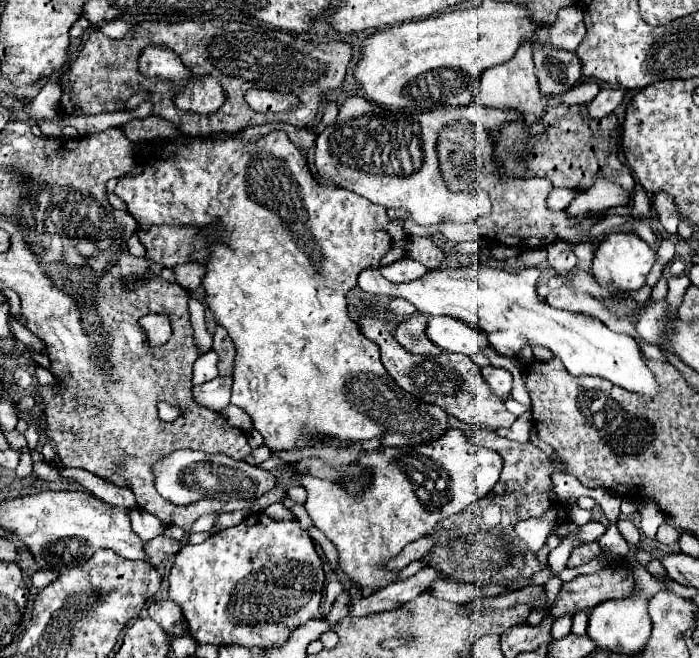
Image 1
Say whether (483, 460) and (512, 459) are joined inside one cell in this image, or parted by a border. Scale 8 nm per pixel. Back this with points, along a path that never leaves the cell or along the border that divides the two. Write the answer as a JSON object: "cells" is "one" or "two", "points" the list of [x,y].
{"cells":"two","points":[[478,500],[487,497],[495,488],[504,465],[499,453],[494,449],[475,445],[469,439],[469,436]]}

